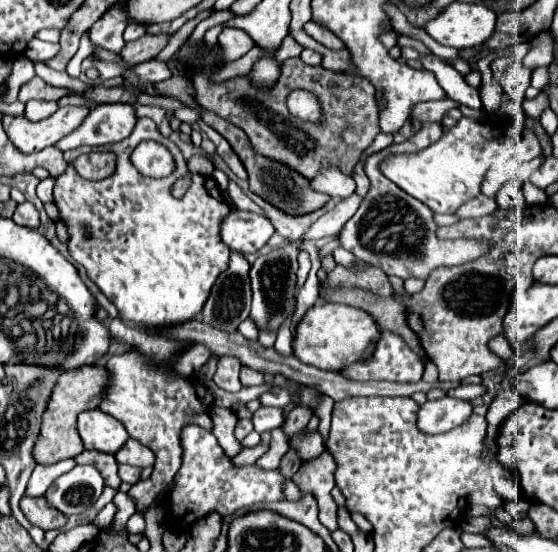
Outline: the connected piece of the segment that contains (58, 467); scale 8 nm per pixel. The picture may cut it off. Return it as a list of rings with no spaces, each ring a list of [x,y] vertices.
[[[72,458],[56,462],[56,464],[37,464],[30,476],[30,480],[28,480],[26,494],[28,496],[43,496],[50,484],[58,476],[62,476],[62,474],[68,472],[70,468],[74,468],[74,466],[76,466],[76,462]]]

